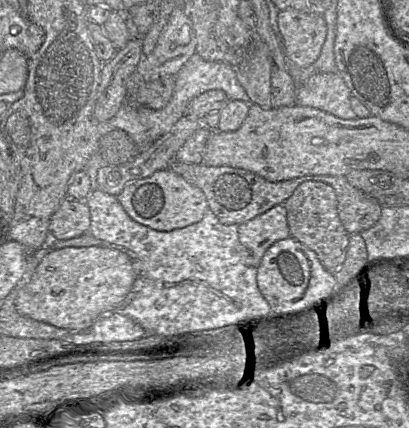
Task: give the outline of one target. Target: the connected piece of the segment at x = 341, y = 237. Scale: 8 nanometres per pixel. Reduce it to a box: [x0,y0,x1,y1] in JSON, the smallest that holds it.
[284,181,351,274]

